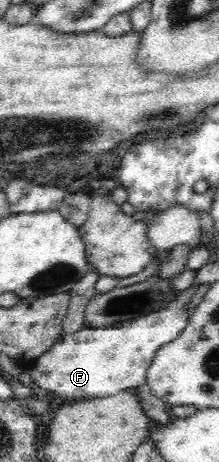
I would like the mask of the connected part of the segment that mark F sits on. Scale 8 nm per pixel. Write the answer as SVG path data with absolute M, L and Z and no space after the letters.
M190 286L178 293L168 306L145 317L126 320L112 327L84 328L64 334L34 365L24 367L24 371L40 389L66 400L108 397L123 390L132 390L145 383L146 372L155 353L175 340L187 327L186 303L194 293L196 291L192 291Z

